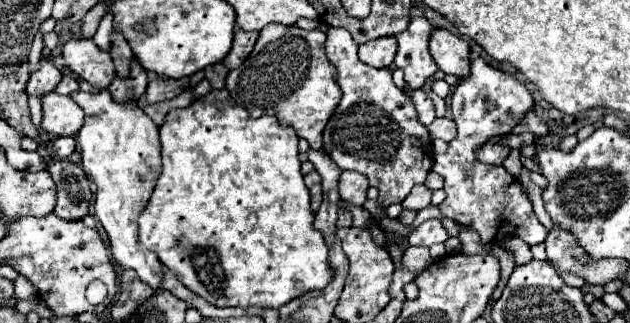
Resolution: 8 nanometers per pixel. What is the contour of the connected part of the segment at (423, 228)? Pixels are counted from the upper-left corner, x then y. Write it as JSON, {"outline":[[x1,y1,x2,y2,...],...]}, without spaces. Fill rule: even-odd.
{"outline":[[429,219,425,223,421,223,417,229,411,231,411,235,407,237,409,245,425,245,425,247,431,247,433,243,443,243,447,241,447,231,445,227,441,225,439,219]]}

